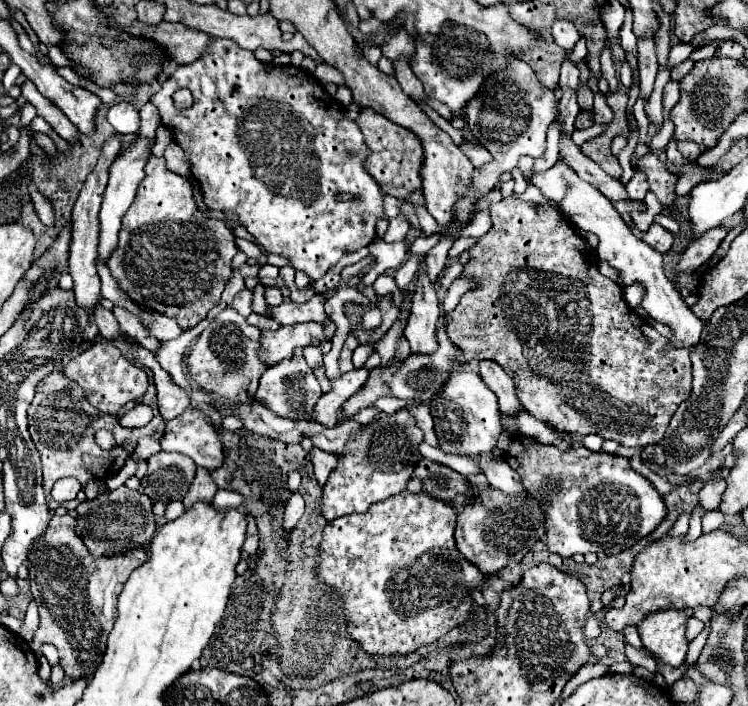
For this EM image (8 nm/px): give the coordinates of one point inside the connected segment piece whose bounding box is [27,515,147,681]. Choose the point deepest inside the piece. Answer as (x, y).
(77, 595)

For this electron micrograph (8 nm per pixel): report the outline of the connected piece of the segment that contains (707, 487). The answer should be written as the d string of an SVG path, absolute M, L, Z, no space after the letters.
M717 467L715 471L711 471L713 479L711 481L705 481L699 497L701 497L701 505L709 511L717 511L719 503L721 503L721 495L725 491L725 479L719 475L721 473L721 467Z

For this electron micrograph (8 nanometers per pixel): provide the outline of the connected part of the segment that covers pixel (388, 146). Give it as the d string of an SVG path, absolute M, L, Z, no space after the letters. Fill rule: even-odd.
M365 109L361 111L361 115L357 117L357 125L361 127L365 141L369 143L371 155L367 161L369 173L375 175L377 183L381 183L381 189L387 195L393 195L397 199L409 199L415 191L421 189L421 167L423 167L423 145L419 141L419 137L401 127L391 123L387 117L383 117L381 113L373 111L373 109Z

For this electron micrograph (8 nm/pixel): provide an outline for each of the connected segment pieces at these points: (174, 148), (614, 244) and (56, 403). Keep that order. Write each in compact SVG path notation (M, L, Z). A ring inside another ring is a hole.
M171 143L167 149L165 149L165 161L167 161L167 167L169 171L173 169L173 173L177 175L183 175L191 185L193 185L193 175L189 171L189 163L187 163L187 157L185 157L185 151L177 145L177 143Z
M557 159L557 163L547 171L539 171L539 173L533 171L531 177L529 177L529 183L535 185L549 201L555 201L561 207L561 211L579 229L583 229L587 233L595 233L599 237L601 243L599 243L597 255L599 255L599 259L607 261L611 267L621 271L623 285L629 285L629 283L635 283L635 281L641 281L645 285L645 299L643 299L641 307L647 311L647 315L651 319L661 321L661 323L665 323L673 329L675 337L673 337L671 345L691 347L699 341L703 323L685 305L685 301L681 299L675 285L665 277L661 253L655 251L653 247L649 247L649 243L645 243L641 237L631 233L631 229L621 219L621 215L615 211L613 203L605 195L601 195L599 189L595 189L587 181L579 179L579 175L563 159Z
M145 369L145 373L149 375L149 389L145 391L145 395L139 399L141 403L149 405L153 409L153 419L149 421L149 425L139 427L139 429L125 429L119 423L119 415L107 415L101 413L99 409L95 409L89 399L85 397L85 393L79 389L79 383L69 381L69 377L61 375L61 371L53 371L51 375L47 375L39 385L37 385L37 395L33 399L33 403L29 405L29 433L31 439L37 447L37 451L41 453L41 463L43 463L43 489L49 501L49 507L55 509L59 507L59 503L55 503L51 499L51 487L57 479L61 477L75 477L81 485L85 485L89 479L97 479L97 481L107 481L109 477L117 475L119 469L125 465L125 461L131 457L131 453L137 447L137 441L141 437L153 437L153 439L161 439L165 433L165 427L161 427L161 415L157 411L157 391L155 391L155 383L153 383L153 373L149 369ZM99 429L107 429L113 433L113 437L117 439L117 445L111 449L101 449L95 443L95 433ZM125 441L127 445L121 447L119 443Z

